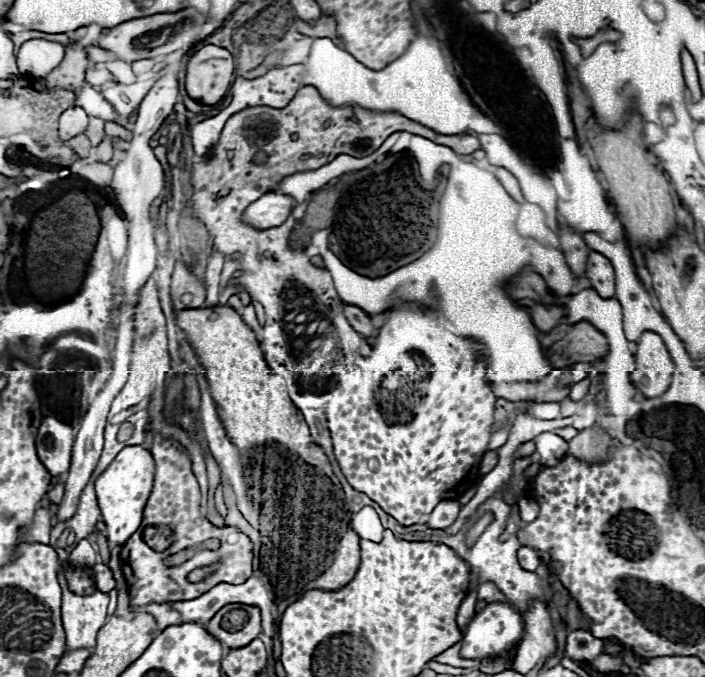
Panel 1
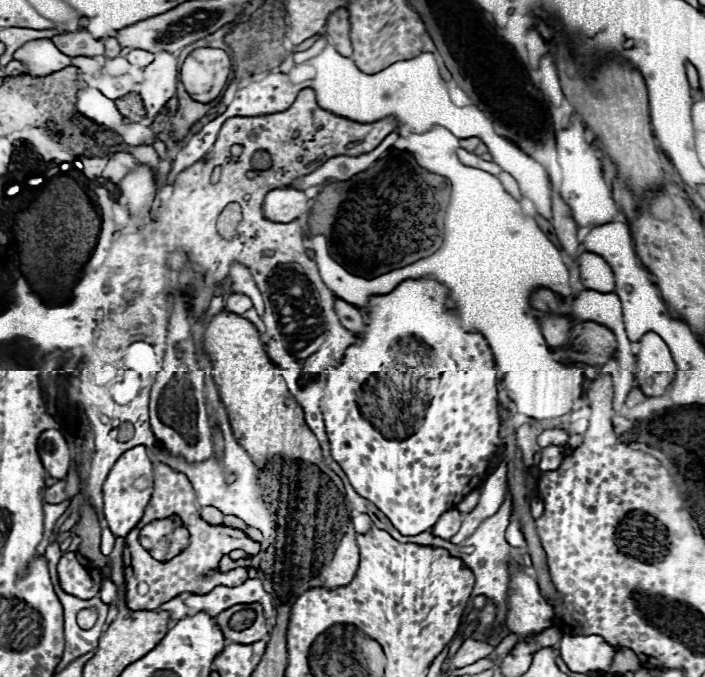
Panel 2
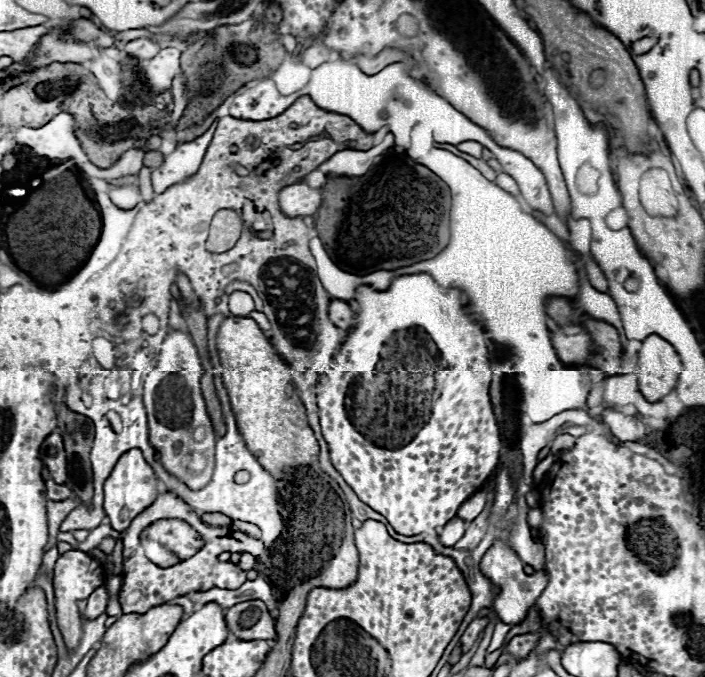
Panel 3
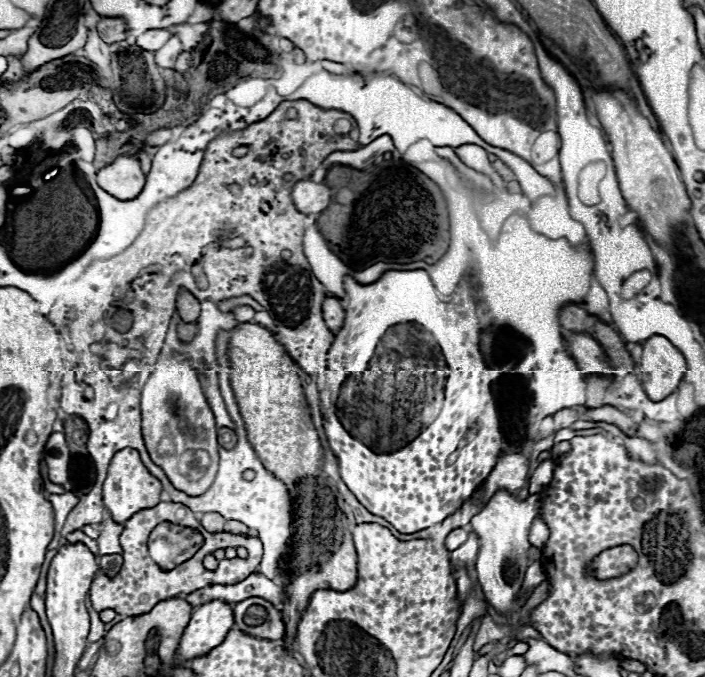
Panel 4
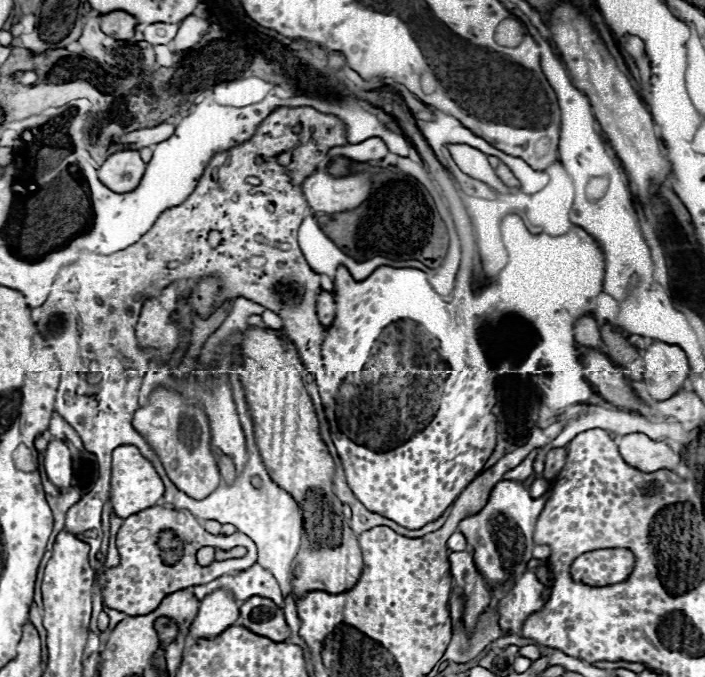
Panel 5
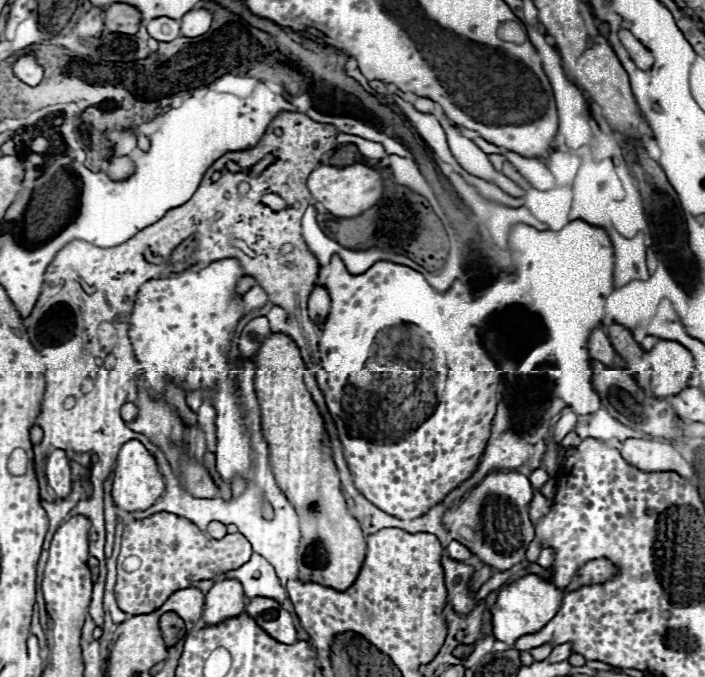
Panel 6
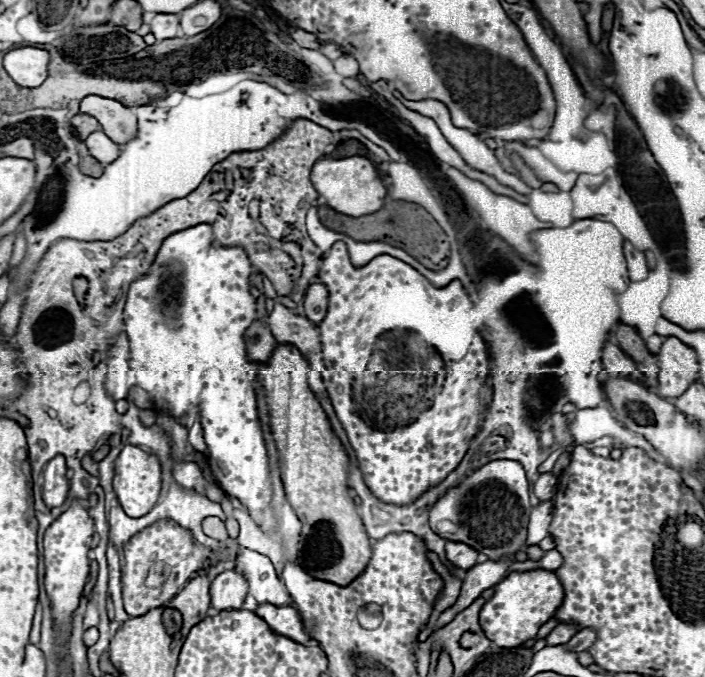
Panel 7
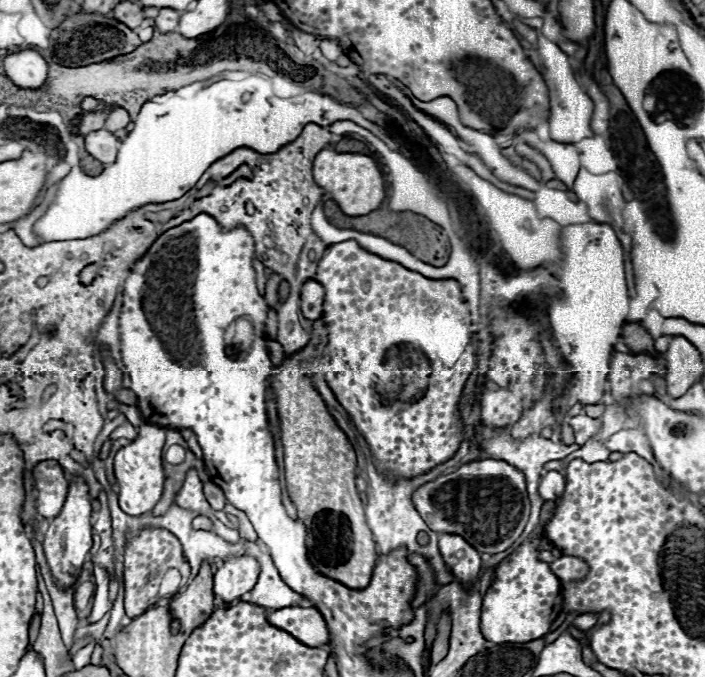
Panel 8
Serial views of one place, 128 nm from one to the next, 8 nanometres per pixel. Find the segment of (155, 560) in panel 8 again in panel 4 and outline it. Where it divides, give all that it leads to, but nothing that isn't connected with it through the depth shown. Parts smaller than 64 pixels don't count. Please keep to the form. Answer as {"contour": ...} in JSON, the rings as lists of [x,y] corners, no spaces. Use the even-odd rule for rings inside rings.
{"contour":[[[160,502],[154,508],[146,508],[138,514],[134,514],[130,520],[124,522],[124,530],[120,534],[120,546],[124,548],[124,564],[120,568],[120,572],[116,576],[106,576],[99,569],[96,578],[92,582],[90,588],[90,600],[94,610],[102,612],[102,610],[114,610],[116,614],[122,616],[142,616],[148,614],[152,610],[152,606],[156,606],[158,602],[166,600],[166,598],[174,598],[178,594],[190,594],[194,590],[200,590],[202,586],[210,586],[210,584],[230,584],[230,582],[242,582],[242,578],[246,578],[246,574],[256,572],[260,558],[262,558],[262,544],[258,542],[258,538],[250,538],[250,536],[242,536],[242,534],[228,534],[228,532],[206,532],[200,522],[194,518],[192,510],[186,510],[186,506],[178,506],[178,502]],[[160,522],[174,522],[186,528],[194,528],[204,536],[204,546],[186,562],[182,562],[180,566],[176,566],[176,570],[162,570],[148,554],[148,536],[154,530],[154,526],[158,526]],[[244,546],[250,554],[250,566],[218,566],[216,570],[206,570],[202,566],[202,558],[206,554],[212,554],[218,548],[238,548]]]}

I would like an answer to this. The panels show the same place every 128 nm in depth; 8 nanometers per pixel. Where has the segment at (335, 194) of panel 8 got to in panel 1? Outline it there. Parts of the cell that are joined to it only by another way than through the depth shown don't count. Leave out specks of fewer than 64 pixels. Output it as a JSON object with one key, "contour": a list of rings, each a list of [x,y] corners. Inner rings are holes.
{"contour":[[[268,192],[246,208],[246,214],[242,214],[242,220],[260,230],[274,228],[274,226],[280,226],[286,222],[286,218],[290,216],[290,212],[296,204],[298,202],[288,194]]]}

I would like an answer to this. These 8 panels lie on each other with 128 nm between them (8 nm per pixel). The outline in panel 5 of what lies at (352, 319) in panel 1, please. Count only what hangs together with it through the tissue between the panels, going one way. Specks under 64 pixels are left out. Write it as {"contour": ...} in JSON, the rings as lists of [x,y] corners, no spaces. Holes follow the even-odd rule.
{"contour":[[[320,292],[316,300],[316,314],[324,326],[330,326],[334,320],[334,296],[330,292]]]}

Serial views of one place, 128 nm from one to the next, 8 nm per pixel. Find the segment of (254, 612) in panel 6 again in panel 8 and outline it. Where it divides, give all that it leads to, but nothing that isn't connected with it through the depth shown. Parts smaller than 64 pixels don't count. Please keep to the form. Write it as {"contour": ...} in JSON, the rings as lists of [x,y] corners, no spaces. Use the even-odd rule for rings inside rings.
{"contour":[[[288,606],[286,610],[274,610],[268,614],[272,626],[288,632],[298,642],[320,648],[326,646],[330,640],[330,632],[322,614],[316,608],[302,608],[302,606]]]}

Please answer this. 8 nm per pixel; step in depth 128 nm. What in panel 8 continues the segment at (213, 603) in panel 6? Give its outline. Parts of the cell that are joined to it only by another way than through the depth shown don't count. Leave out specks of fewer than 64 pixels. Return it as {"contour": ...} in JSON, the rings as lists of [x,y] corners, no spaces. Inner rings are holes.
{"contour":[[[230,556],[214,574],[214,594],[224,602],[234,602],[250,592],[258,580],[260,564],[252,556]]]}

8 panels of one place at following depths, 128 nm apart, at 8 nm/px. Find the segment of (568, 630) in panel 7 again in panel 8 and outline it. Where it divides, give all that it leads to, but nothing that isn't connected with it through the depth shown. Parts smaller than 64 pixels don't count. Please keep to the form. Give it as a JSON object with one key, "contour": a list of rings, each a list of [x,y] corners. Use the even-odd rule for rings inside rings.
{"contour":[[[580,614],[576,620],[574,620],[574,626],[578,628],[578,630],[590,630],[590,628],[594,628],[596,626],[596,622],[598,622],[598,614]]]}

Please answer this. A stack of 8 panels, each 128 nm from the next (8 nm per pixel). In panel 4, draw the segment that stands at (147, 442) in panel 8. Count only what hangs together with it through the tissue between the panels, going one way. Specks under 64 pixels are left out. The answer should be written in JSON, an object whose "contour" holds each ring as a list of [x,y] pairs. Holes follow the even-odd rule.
{"contour":[[[124,448],[114,454],[110,468],[108,468],[106,482],[104,482],[104,504],[116,522],[126,522],[132,514],[136,514],[144,508],[156,506],[160,502],[160,492],[162,492],[160,480],[154,478],[148,472],[148,468],[142,464],[138,450]]]}

